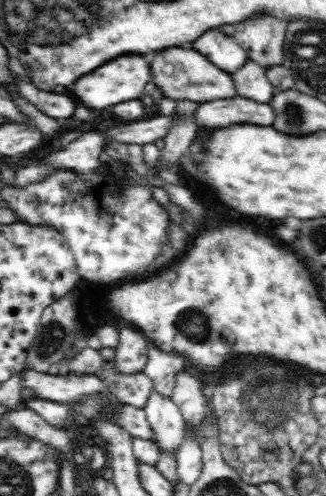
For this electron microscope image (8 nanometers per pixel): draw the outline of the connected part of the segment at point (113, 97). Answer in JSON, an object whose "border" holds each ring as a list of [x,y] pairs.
{"border":[[[122,54],[102,66],[98,66],[94,72],[82,76],[78,80],[78,90],[74,90],[74,94],[80,98],[82,104],[90,106],[90,108],[106,108],[110,104],[118,104],[118,102],[126,102],[130,98],[142,98],[144,96],[144,86],[152,81],[150,74],[150,63],[148,56],[138,54]]]}

